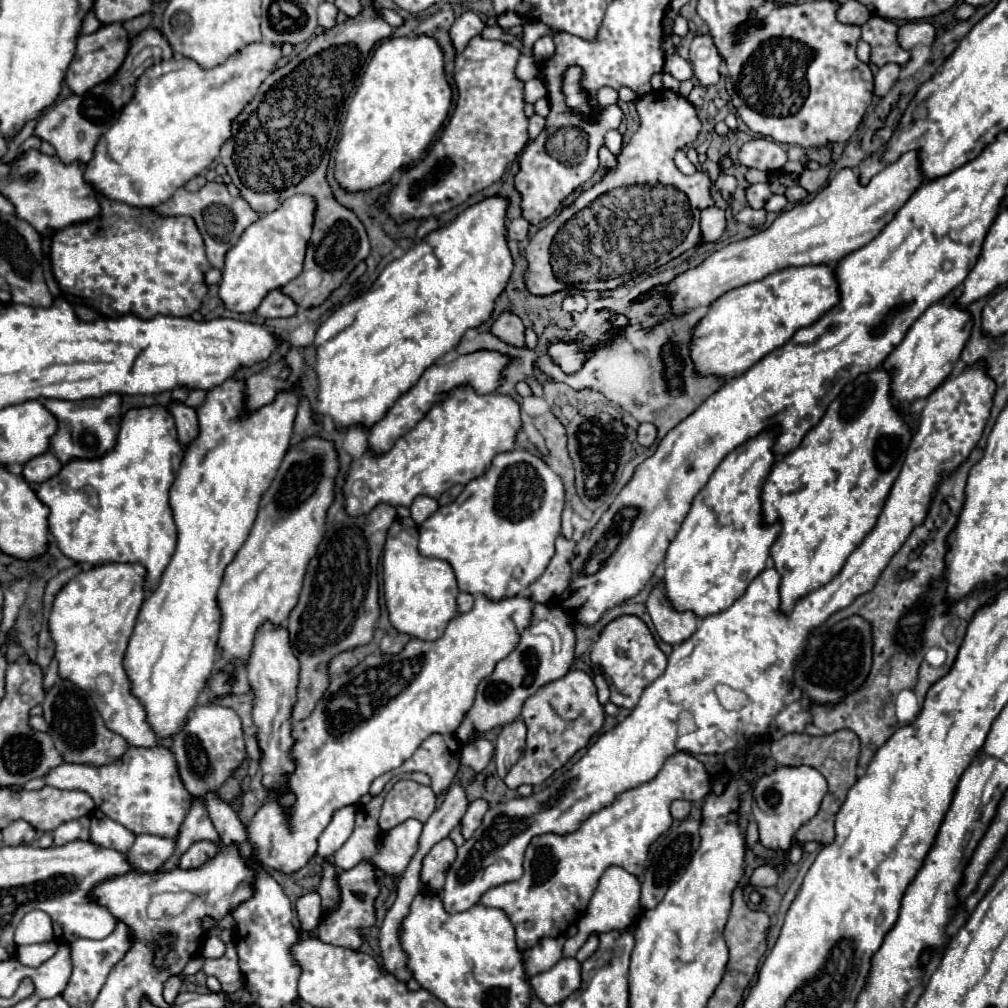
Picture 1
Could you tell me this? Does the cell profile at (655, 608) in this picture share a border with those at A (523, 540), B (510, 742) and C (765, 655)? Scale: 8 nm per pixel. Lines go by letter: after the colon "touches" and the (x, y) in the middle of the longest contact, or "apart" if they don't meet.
A: apart
B: apart
C: touches (689, 636)

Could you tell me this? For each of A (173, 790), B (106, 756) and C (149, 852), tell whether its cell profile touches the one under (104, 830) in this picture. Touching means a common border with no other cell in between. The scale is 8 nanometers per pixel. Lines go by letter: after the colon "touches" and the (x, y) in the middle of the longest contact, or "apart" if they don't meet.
A: touches (116, 821)
B: apart
C: touches (131, 846)

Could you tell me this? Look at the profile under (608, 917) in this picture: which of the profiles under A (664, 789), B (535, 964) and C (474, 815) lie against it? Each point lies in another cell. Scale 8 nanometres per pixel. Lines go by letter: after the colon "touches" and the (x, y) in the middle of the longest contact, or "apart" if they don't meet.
A: touches (599, 880)
B: touches (563, 946)
C: apart

